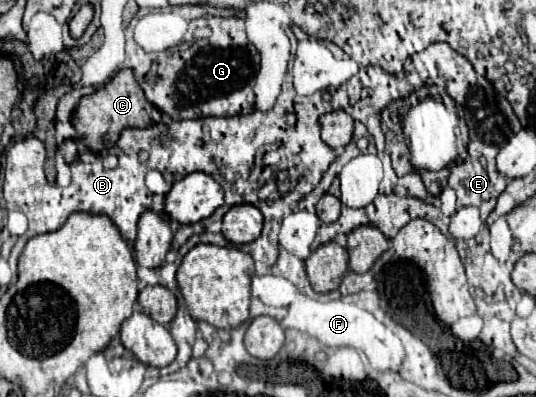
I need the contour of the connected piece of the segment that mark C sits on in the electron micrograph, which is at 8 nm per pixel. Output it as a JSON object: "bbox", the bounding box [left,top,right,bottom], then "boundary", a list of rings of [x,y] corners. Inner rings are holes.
{"bbox":[71,69,153,153],"boundary":[[[121,69],[109,83],[105,83],[95,93],[81,99],[71,121],[73,121],[75,129],[79,127],[77,129],[79,141],[83,141],[85,147],[91,149],[93,153],[101,153],[115,145],[115,141],[119,139],[119,133],[123,129],[127,129],[127,127],[145,129],[147,125],[151,125],[151,111],[153,111],[153,105],[147,103],[143,89],[139,87],[139,83],[133,77],[133,71]]]}

